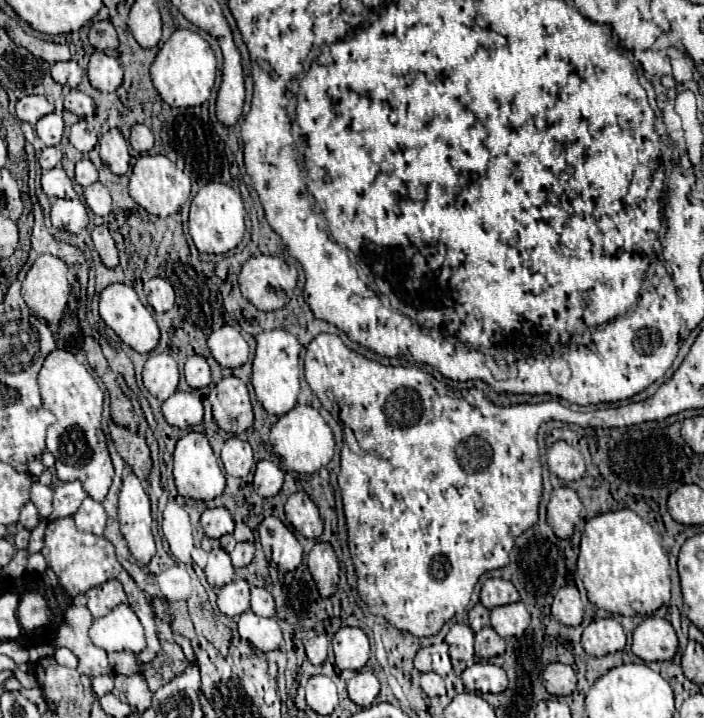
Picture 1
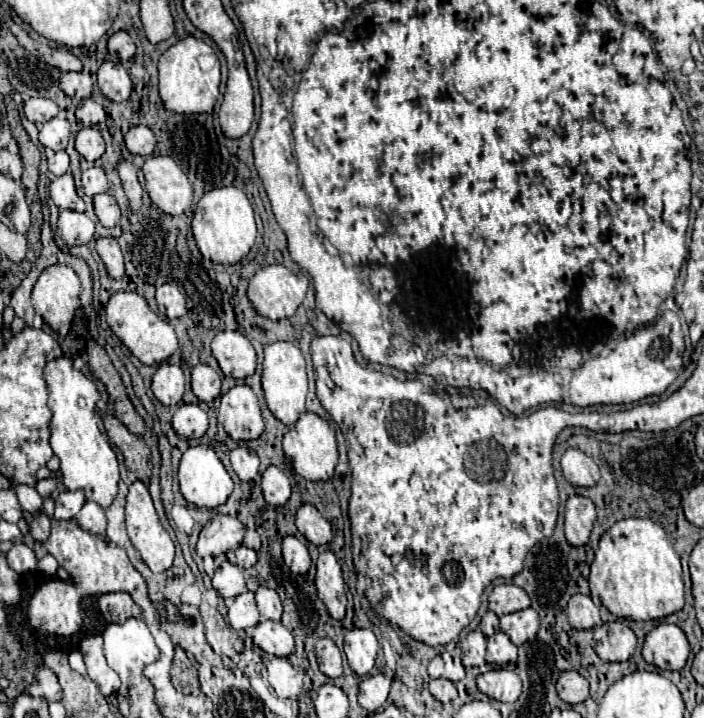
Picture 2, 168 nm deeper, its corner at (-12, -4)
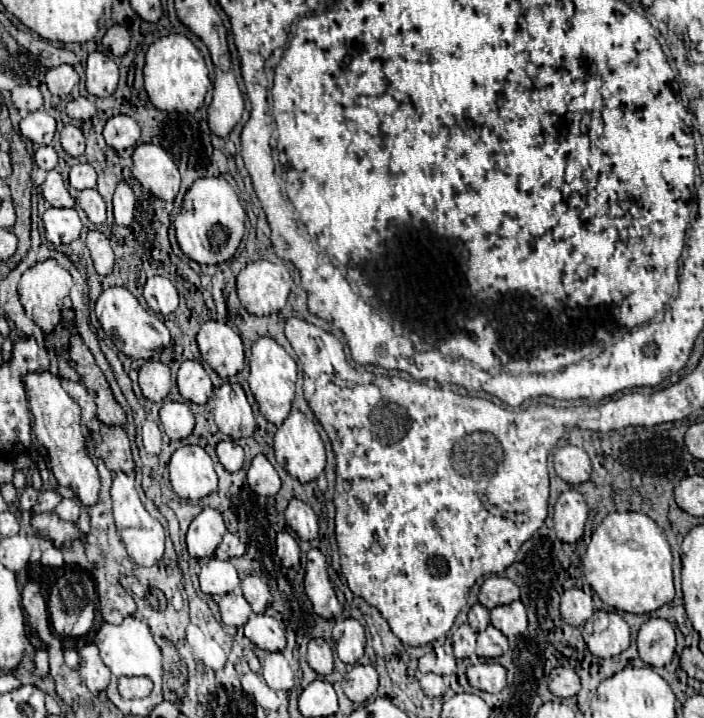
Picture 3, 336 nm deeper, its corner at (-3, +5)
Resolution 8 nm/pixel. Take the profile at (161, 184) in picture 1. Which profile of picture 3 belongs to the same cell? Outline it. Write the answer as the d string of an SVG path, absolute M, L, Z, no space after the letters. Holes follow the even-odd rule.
M137 145L133 153L135 179L163 201L173 201L179 193L181 176L177 165L159 145Z

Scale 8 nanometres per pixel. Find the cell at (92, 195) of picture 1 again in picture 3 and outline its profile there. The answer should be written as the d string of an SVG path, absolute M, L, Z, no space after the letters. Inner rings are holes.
M83 189L77 197L77 205L87 213L91 223L105 223L105 201L97 189Z

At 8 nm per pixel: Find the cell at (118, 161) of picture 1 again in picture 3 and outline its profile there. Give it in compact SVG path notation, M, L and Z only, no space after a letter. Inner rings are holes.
M127 179L119 181L115 195L113 195L113 215L119 225L129 225L133 221L133 209L135 209L135 195L131 189L131 183Z

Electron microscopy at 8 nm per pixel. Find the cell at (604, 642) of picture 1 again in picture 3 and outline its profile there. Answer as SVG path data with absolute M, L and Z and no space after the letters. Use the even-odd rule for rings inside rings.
M597 611L583 627L587 649L595 657L615 657L629 647L629 625L619 613Z

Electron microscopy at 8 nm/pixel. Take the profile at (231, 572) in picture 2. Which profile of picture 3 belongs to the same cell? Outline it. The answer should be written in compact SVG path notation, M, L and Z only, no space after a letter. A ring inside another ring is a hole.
M211 557L199 573L201 591L207 595L225 595L239 589L239 577L229 561L219 561Z

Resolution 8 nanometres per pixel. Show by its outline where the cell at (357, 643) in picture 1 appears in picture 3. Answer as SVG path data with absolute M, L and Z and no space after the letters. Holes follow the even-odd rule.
M357 619L337 621L333 627L333 641L339 659L347 665L355 665L363 657L365 629Z

